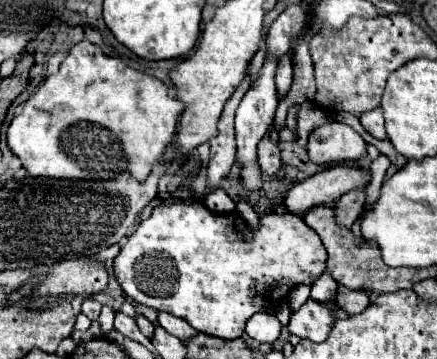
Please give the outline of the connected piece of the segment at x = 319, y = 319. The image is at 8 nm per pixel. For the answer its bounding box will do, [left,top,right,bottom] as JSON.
[288,300,336,342]

